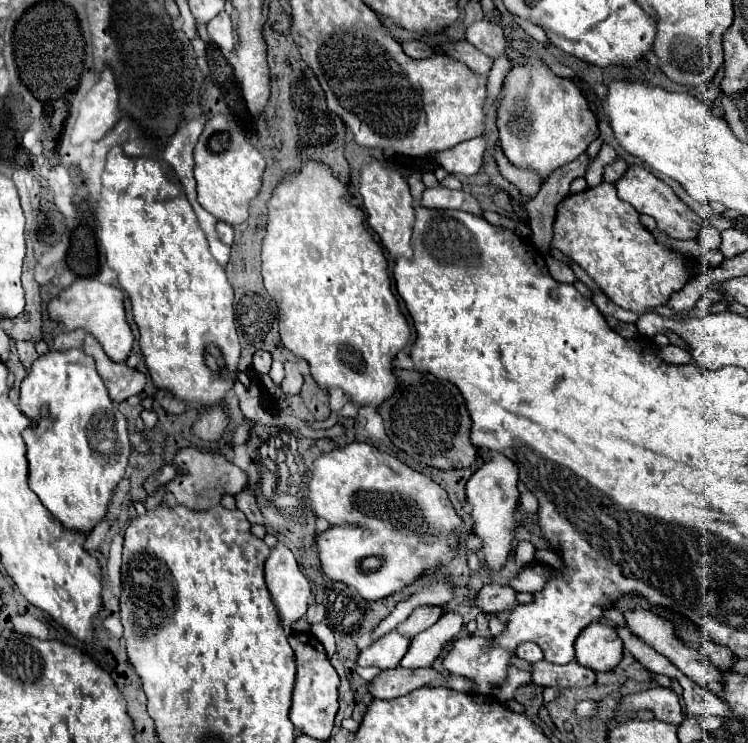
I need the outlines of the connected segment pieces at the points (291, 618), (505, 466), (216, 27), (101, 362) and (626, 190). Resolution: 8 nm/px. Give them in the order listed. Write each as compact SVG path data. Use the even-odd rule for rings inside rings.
M278 543L266 561L266 585L278 609L280 623L290 633L292 625L306 615L310 583L284 543Z
M494 455L492 461L482 465L478 473L466 485L466 497L474 505L474 521L476 521L476 535L482 539L482 557L484 563L492 569L504 567L510 555L510 541L514 531L514 511L518 505L518 469L516 465L502 455Z
M218 13L210 25L208 25L208 33L212 37L212 41L222 49L222 51L232 51L236 41L234 41L234 29L232 29L232 19L228 13Z
M86 335L84 341L84 351L94 359L96 363L96 371L102 377L110 399L116 403L126 401L132 395L138 395L144 389L146 377L144 373L136 373L136 369L128 367L126 363L114 363L102 349L102 345L98 345L98 341L90 335Z
M630 165L626 169L626 173L616 181L616 191L618 191L618 197L622 201L630 203L638 213L652 215L658 223L658 231L662 231L664 235L668 235L672 239L696 239L698 237L698 233L702 229L702 219L684 201L680 201L666 183L662 183L648 169L640 167L640 165Z

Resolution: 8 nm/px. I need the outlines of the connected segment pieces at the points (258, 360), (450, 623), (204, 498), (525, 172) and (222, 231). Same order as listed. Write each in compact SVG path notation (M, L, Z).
M268 351L254 353L254 367L256 367L258 373L268 373L270 371L270 363L272 363L272 355Z
M446 613L430 629L416 635L408 647L408 653L400 661L402 667L430 667L432 661L440 655L442 647L456 637L456 631L462 627L462 617L456 613Z
M180 449L172 457L172 463L180 469L180 475L166 483L166 493L162 497L162 503L166 507L182 505L192 511L206 511L206 509L216 507L220 503L222 495L226 495L226 493L236 495L246 485L246 473L240 471L236 465L232 465L230 461L226 461L220 455L200 453L196 449Z
M496 147L494 149L494 161L502 173L504 179L508 179L510 183L514 183L522 195L528 195L528 197L534 197L540 189L540 183L542 183L542 177L532 171L532 169L520 169L520 167L514 167L506 155Z
M218 221L218 223L216 223L216 233L218 233L218 239L220 239L220 241L224 241L226 245L232 245L234 233L232 233L232 227L230 227L228 223Z

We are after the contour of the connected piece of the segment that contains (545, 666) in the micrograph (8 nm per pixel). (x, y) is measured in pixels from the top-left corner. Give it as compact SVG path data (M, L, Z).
M538 661L532 671L532 681L540 687L588 687L596 683L596 673L578 665L576 661L566 665L552 665L548 661Z

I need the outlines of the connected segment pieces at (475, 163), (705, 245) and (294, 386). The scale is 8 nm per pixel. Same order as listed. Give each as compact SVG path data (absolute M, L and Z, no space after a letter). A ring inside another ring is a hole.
M474 137L464 141L452 149L444 149L436 155L440 167L444 167L452 175L474 175L482 167L482 153L484 153L484 139Z
M706 225L698 237L698 243L702 249L708 249L708 251L714 251L718 249L720 245L720 233L712 227L712 225Z
M286 361L286 363L284 363L284 369L286 369L286 377L284 377L284 381L280 383L284 395L296 395L296 393L300 393L302 373L298 371L298 363Z

